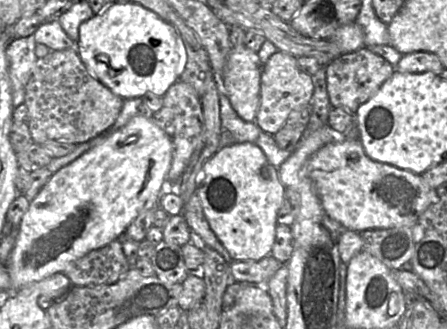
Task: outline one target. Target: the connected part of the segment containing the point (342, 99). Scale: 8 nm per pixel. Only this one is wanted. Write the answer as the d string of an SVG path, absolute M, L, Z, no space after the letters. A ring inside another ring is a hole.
M367 47L338 56L326 65L327 92L331 106L341 107L355 114L359 106L368 101L394 73L395 68Z

